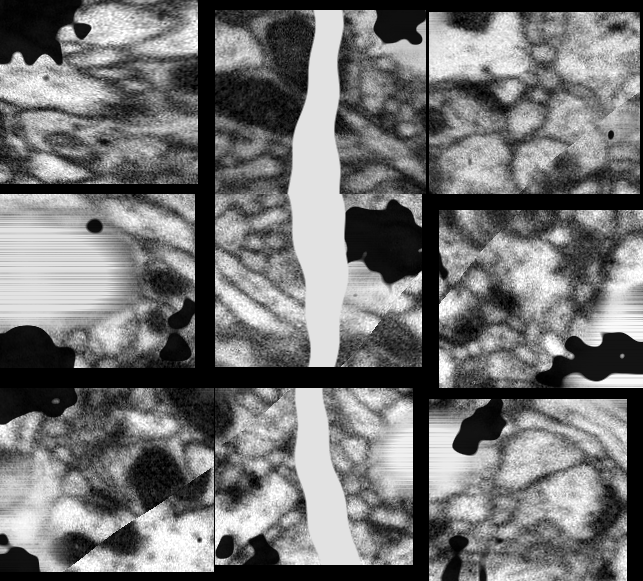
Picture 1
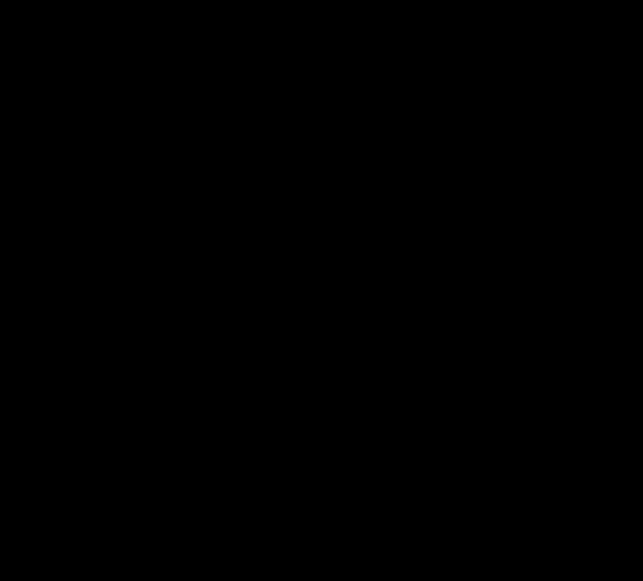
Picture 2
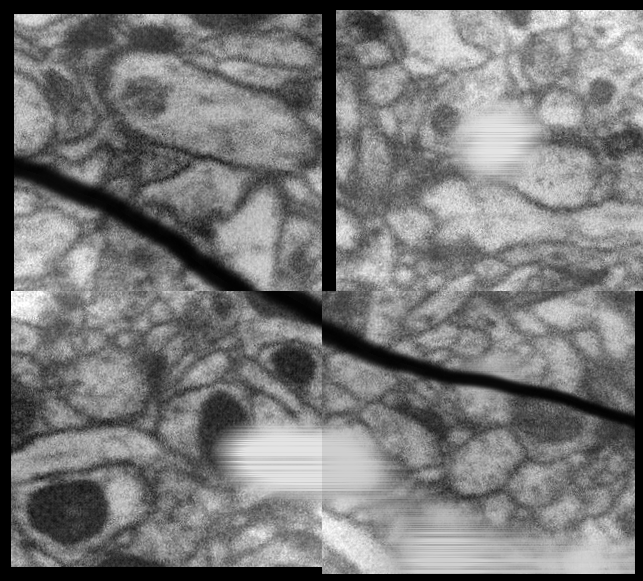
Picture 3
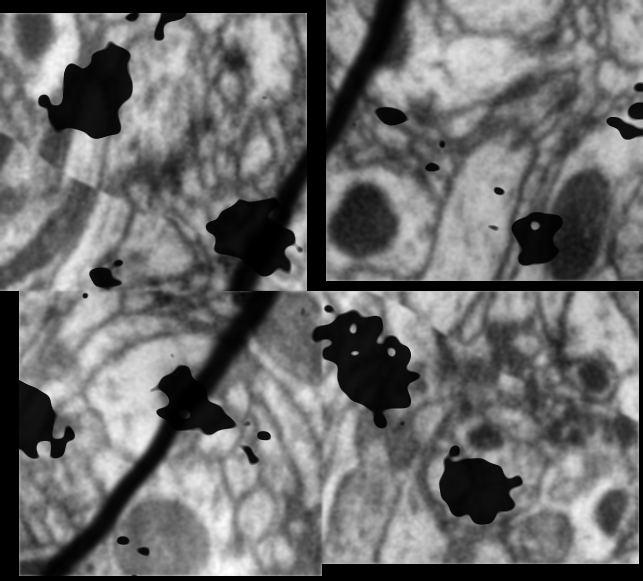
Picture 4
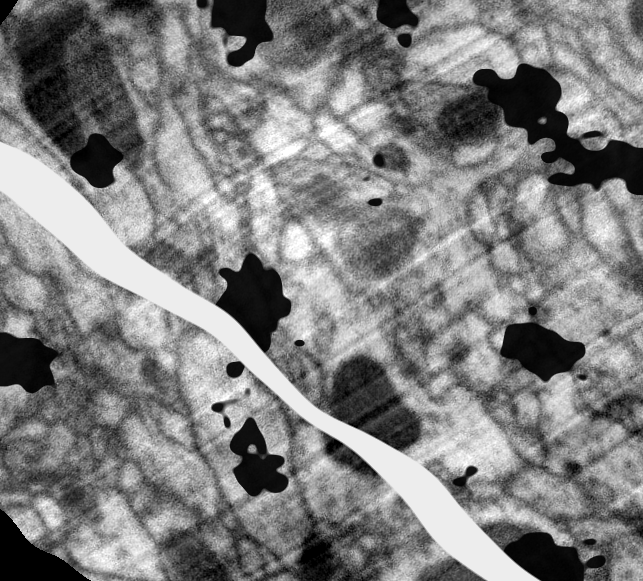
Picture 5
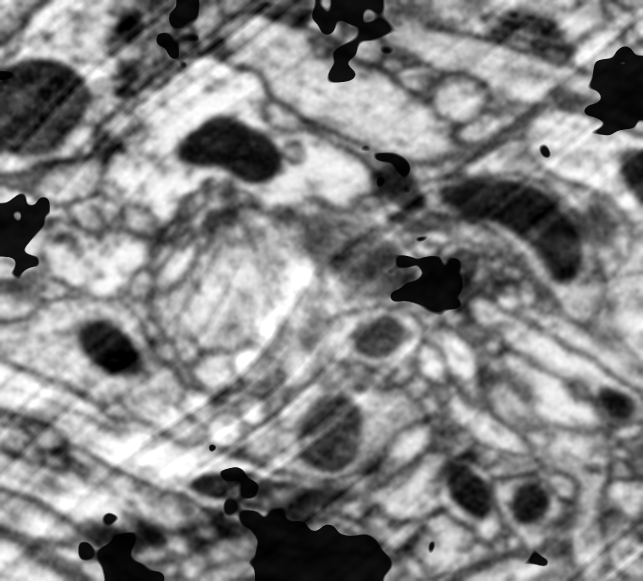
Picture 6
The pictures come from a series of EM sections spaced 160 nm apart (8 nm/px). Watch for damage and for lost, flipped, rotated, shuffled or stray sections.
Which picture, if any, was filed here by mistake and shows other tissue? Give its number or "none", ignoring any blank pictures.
none

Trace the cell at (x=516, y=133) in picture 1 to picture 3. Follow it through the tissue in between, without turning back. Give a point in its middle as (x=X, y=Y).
(x=557, y=109)

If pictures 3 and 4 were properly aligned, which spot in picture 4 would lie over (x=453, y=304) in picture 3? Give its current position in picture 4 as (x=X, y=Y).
(x=298, y=474)

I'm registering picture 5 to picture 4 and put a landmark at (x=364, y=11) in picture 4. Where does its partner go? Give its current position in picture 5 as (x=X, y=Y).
(x=593, y=530)

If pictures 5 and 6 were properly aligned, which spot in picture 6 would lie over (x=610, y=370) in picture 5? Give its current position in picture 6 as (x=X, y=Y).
(x=67, y=325)

